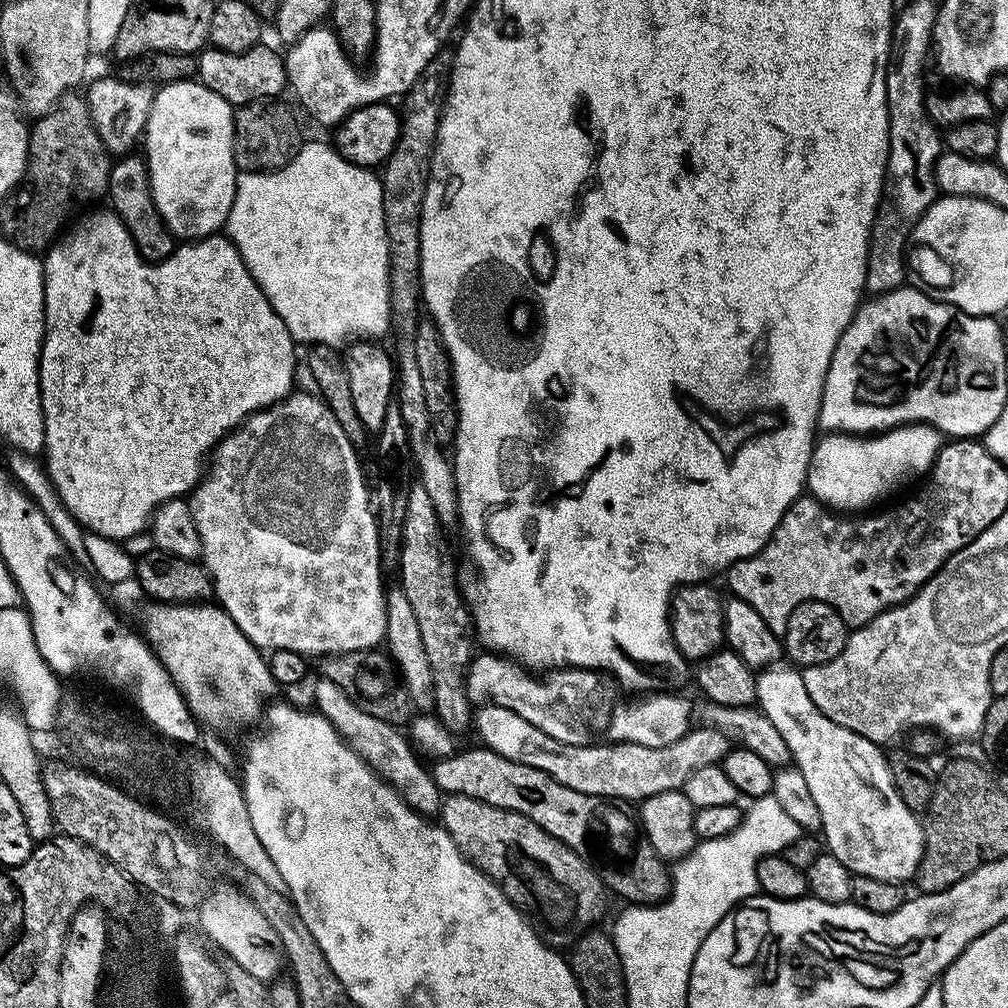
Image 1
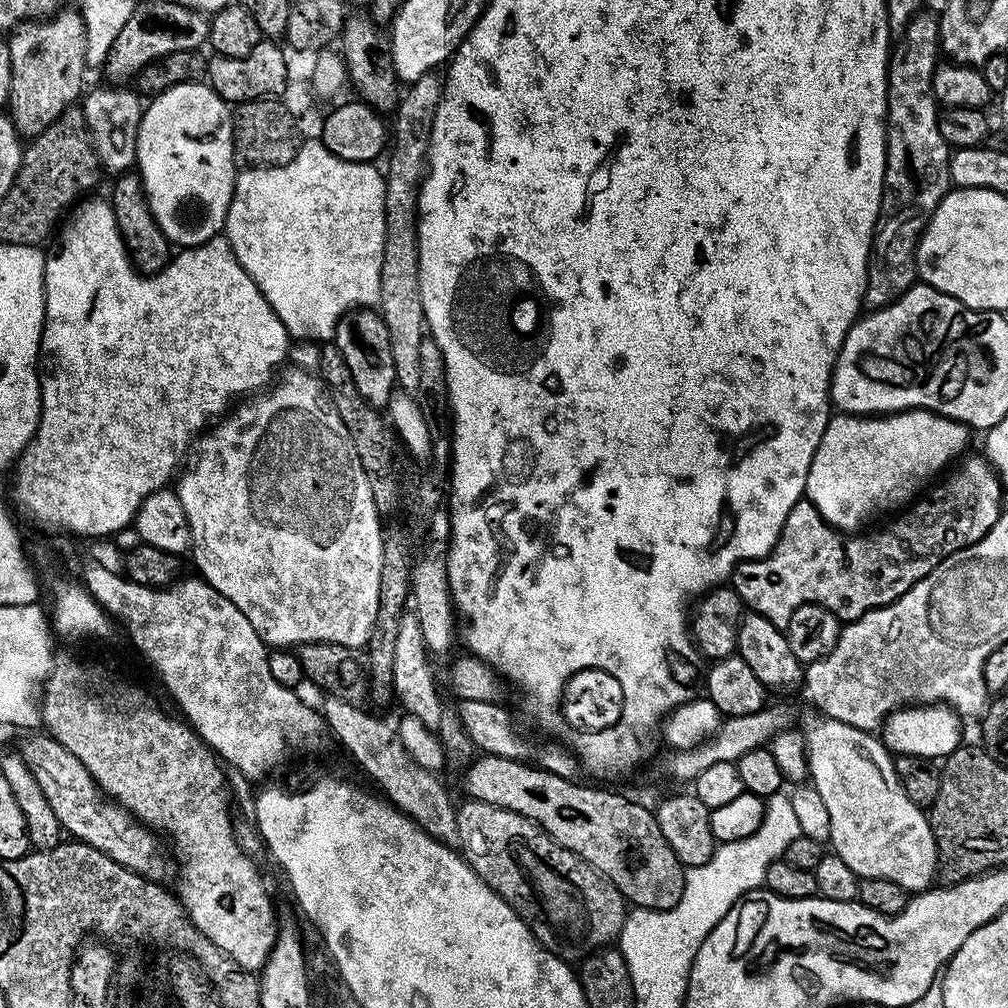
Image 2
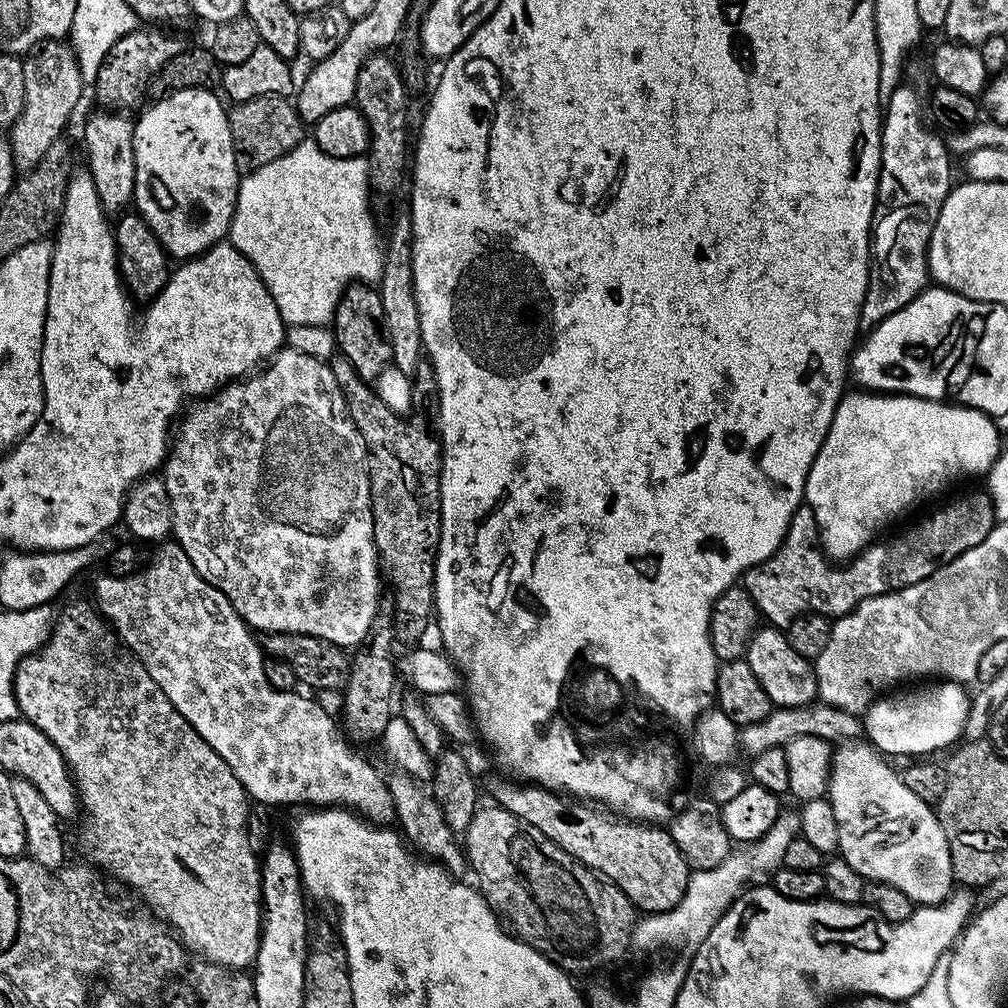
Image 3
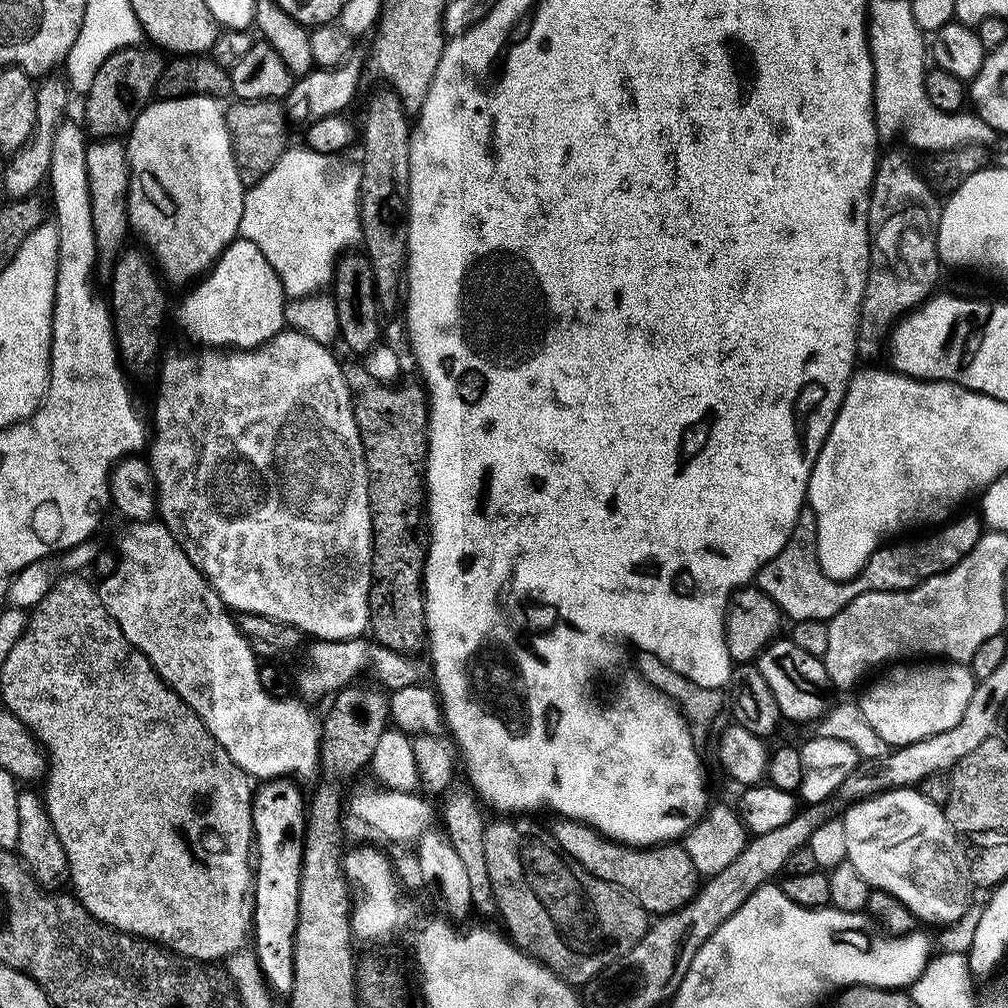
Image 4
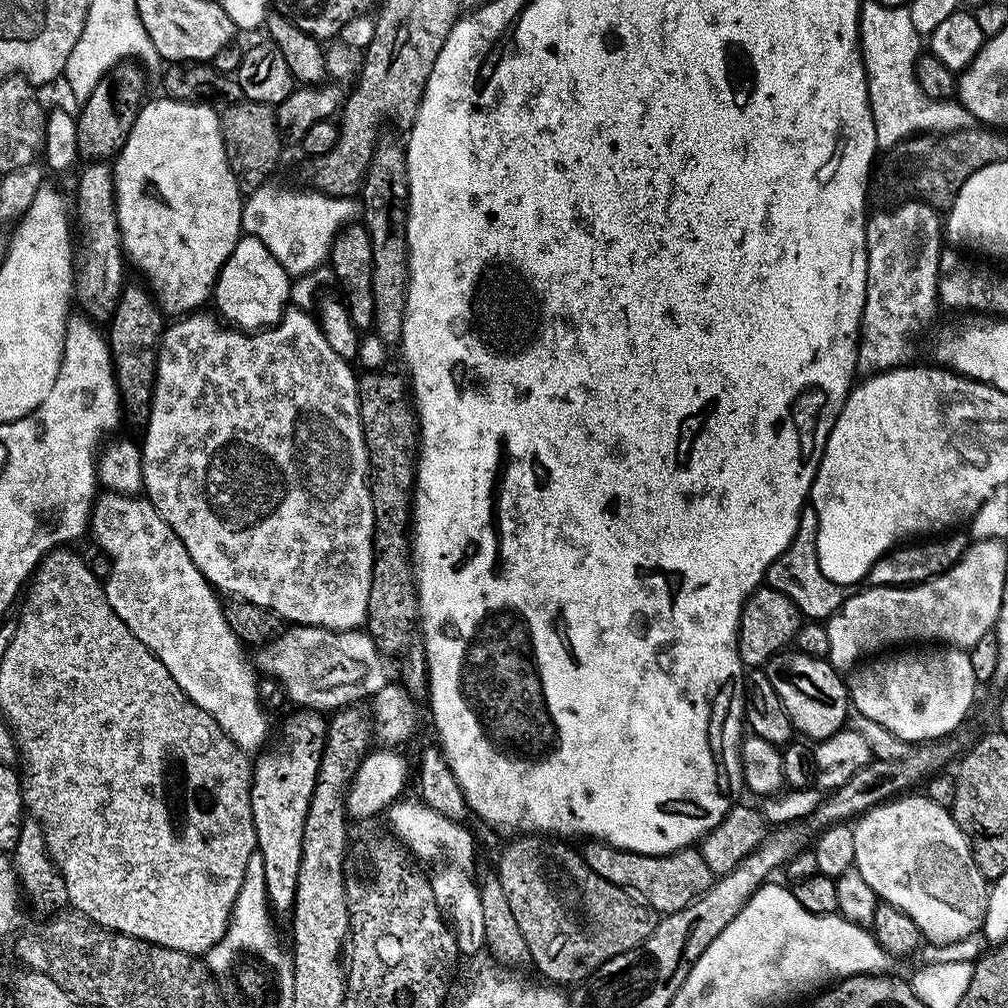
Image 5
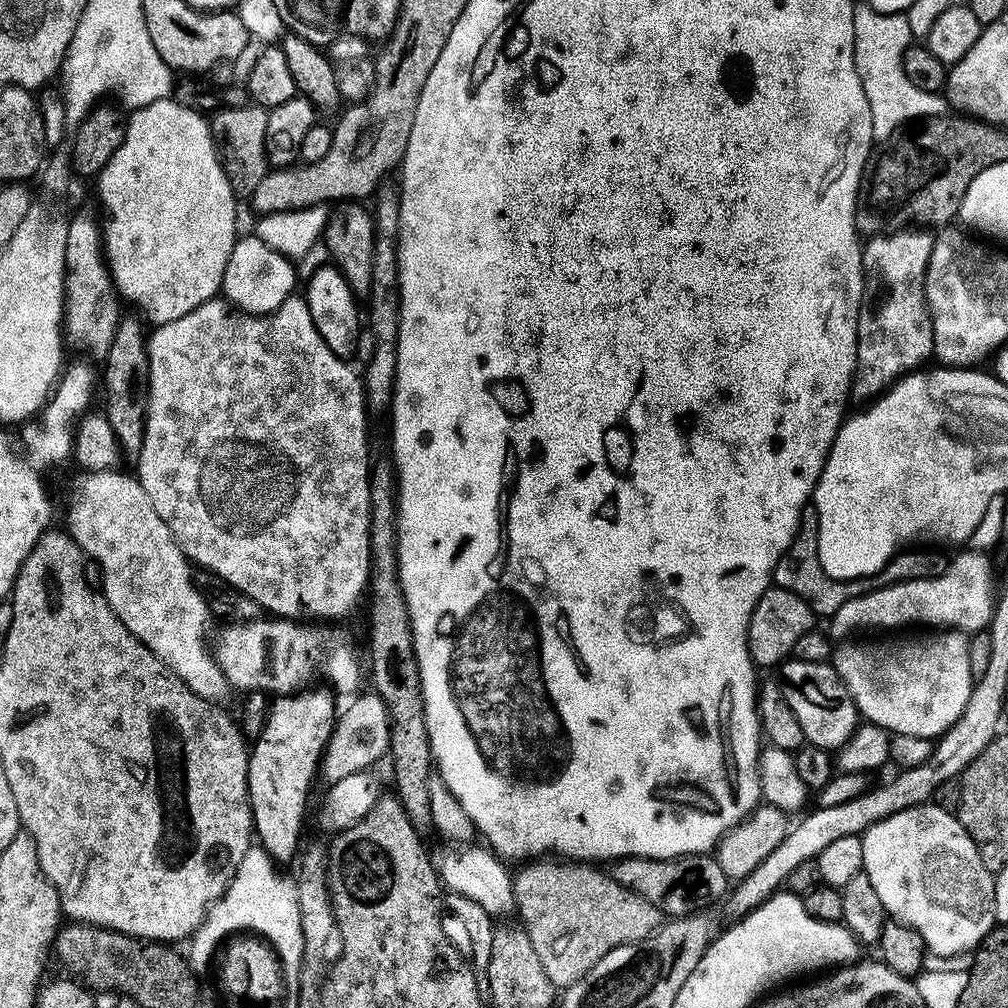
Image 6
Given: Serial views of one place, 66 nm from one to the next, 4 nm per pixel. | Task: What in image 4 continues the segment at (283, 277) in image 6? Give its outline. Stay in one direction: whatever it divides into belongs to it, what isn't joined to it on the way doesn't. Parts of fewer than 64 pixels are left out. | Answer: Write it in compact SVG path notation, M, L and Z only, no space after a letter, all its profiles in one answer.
M239 238L229 244L228 249L215 264L187 289L184 301L180 304L180 324L192 340L204 344L208 350L251 350L272 340L285 331L284 303L286 297L280 279L268 262L266 256L249 240Z

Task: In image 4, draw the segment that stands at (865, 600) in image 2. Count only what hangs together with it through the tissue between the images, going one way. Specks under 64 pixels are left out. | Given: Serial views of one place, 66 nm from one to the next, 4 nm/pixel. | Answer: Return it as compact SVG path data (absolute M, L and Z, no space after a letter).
M805 506L800 509L800 517L782 550L770 562L760 567L754 577L755 587L760 588L780 607L789 621L823 620L825 622L837 616L843 608L863 592L906 592L917 588L924 580L950 570L970 550L982 535L982 521L979 515L957 515L957 520L949 519L941 523L937 532L929 536L920 536L917 540L904 540L901 544L888 542L876 549L876 553L864 565L859 576L853 580L832 580L820 569L816 560L816 542L814 539L814 521L812 509Z

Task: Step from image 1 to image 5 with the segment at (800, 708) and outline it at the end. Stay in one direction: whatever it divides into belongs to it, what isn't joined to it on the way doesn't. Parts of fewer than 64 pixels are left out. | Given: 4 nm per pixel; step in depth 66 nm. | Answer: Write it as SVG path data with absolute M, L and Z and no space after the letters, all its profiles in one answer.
M901 794L891 800L884 801L877 808L872 808L869 812L864 813L851 825L852 834L854 836L854 867L858 870L858 874L862 874L862 878L866 878L866 882L874 889L874 894L879 896L881 901L890 906L898 906L898 910L902 910L906 914L910 914L910 918L914 918L915 924L918 926L921 937L925 941L933 940L936 944L956 944L959 940L964 940L967 936L972 936L981 931L984 927L984 919L986 918L986 906L988 905L988 890L990 882L974 862L972 857L972 845L969 838L962 828L959 828L954 822L951 811L949 809L938 806L938 802L928 799L927 795L912 796L913 794Z

